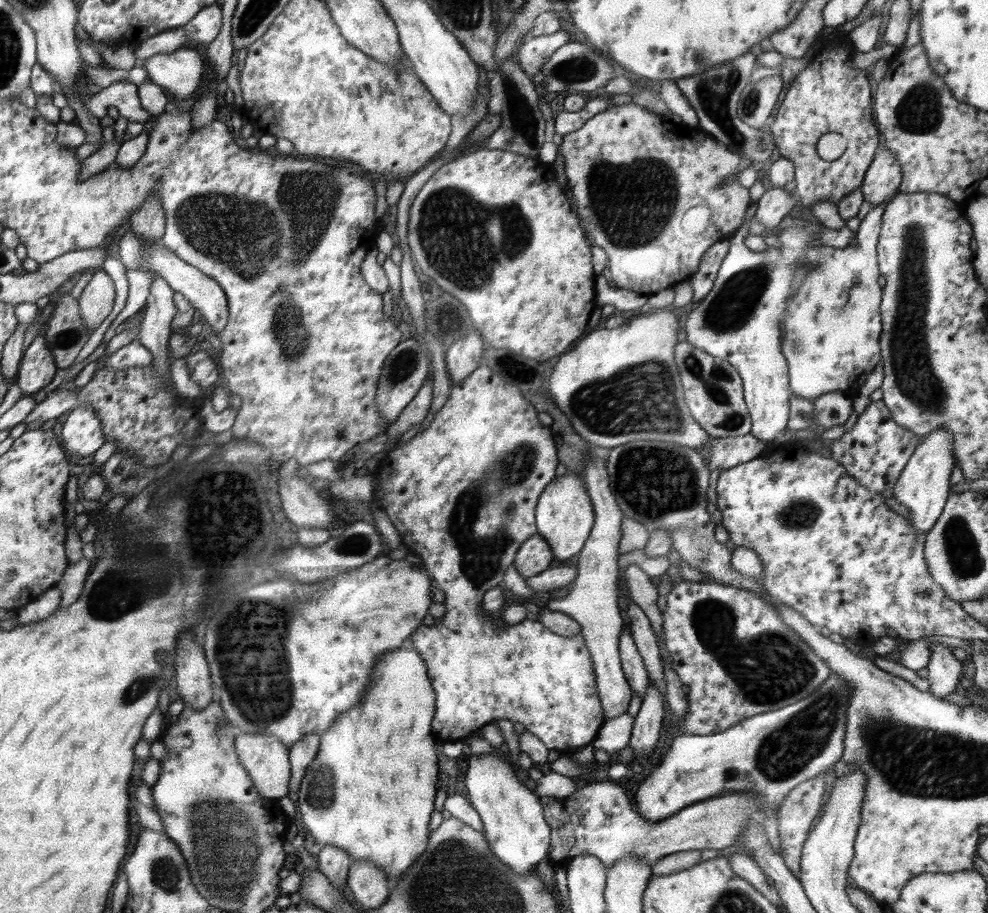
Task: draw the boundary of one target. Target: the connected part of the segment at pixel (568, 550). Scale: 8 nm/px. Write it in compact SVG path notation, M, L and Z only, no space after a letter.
M574 472L556 476L540 494L536 505L537 533L548 542L556 560L568 560L578 554L594 525L594 508L583 485L584 481Z

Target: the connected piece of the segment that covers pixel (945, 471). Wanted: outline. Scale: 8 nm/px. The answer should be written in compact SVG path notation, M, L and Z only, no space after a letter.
M939 429L919 441L898 480L894 483L893 498L900 503L902 512L910 512L907 520L916 533L927 534L942 514L951 492L950 474L955 463L952 452L952 435L945 429Z

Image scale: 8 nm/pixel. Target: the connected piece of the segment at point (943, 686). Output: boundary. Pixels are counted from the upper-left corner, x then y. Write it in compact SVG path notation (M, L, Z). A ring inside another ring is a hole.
M942 643L932 646L932 656L927 666L929 693L942 699L955 692L962 677L962 662L952 653L953 648Z

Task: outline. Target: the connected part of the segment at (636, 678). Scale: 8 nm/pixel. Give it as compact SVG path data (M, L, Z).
M628 630L621 633L618 646L626 680L629 682L631 690L636 692L636 696L644 699L644 694L648 692L648 686L650 686L650 679L642 656L640 656Z

